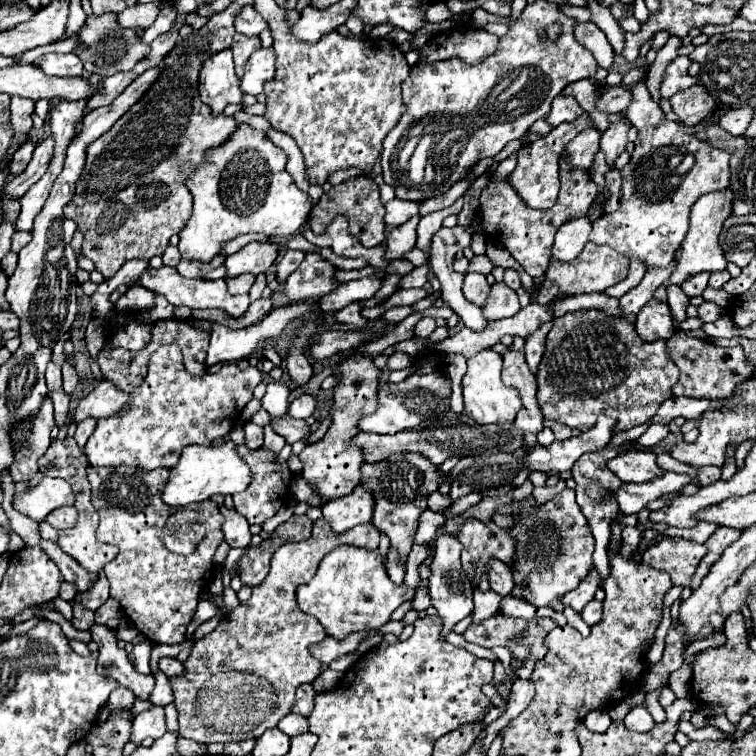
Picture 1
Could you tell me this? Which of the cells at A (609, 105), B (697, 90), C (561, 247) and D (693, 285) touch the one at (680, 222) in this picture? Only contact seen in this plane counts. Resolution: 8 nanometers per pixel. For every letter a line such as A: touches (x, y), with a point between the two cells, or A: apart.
A: touches (630, 100)
B: touches (682, 123)
C: touches (590, 231)
D: apart

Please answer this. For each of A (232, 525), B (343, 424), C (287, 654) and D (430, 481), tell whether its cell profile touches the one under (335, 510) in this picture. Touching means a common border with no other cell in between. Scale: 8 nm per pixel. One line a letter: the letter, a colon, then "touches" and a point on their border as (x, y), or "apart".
A: apart
B: touches (343, 496)
C: touches (343, 532)
D: touches (373, 499)

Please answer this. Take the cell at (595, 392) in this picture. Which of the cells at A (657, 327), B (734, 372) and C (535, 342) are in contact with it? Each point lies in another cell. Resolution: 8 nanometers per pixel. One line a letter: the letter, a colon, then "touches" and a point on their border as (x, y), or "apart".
A: touches (643, 339)
B: touches (673, 363)
C: touches (545, 348)

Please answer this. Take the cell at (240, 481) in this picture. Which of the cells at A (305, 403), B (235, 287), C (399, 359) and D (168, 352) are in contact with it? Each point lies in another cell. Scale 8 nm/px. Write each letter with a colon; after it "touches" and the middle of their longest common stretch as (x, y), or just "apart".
A: apart
B: apart
C: apart
D: touches (188, 445)

